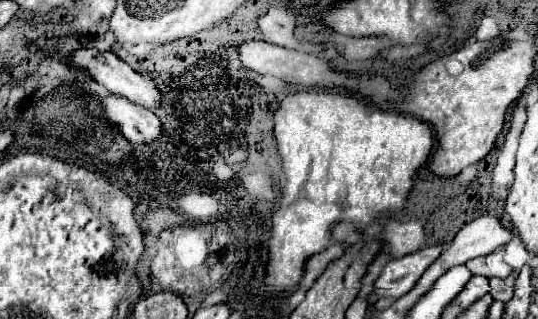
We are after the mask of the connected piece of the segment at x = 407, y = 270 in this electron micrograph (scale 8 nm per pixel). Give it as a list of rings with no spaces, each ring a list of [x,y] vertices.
[[[433,245],[389,261],[383,267],[379,279],[375,281],[375,293],[369,295],[369,301],[375,303],[381,297],[405,295],[409,289],[413,289],[413,285],[425,273],[425,269],[443,253],[443,249],[443,245]]]

